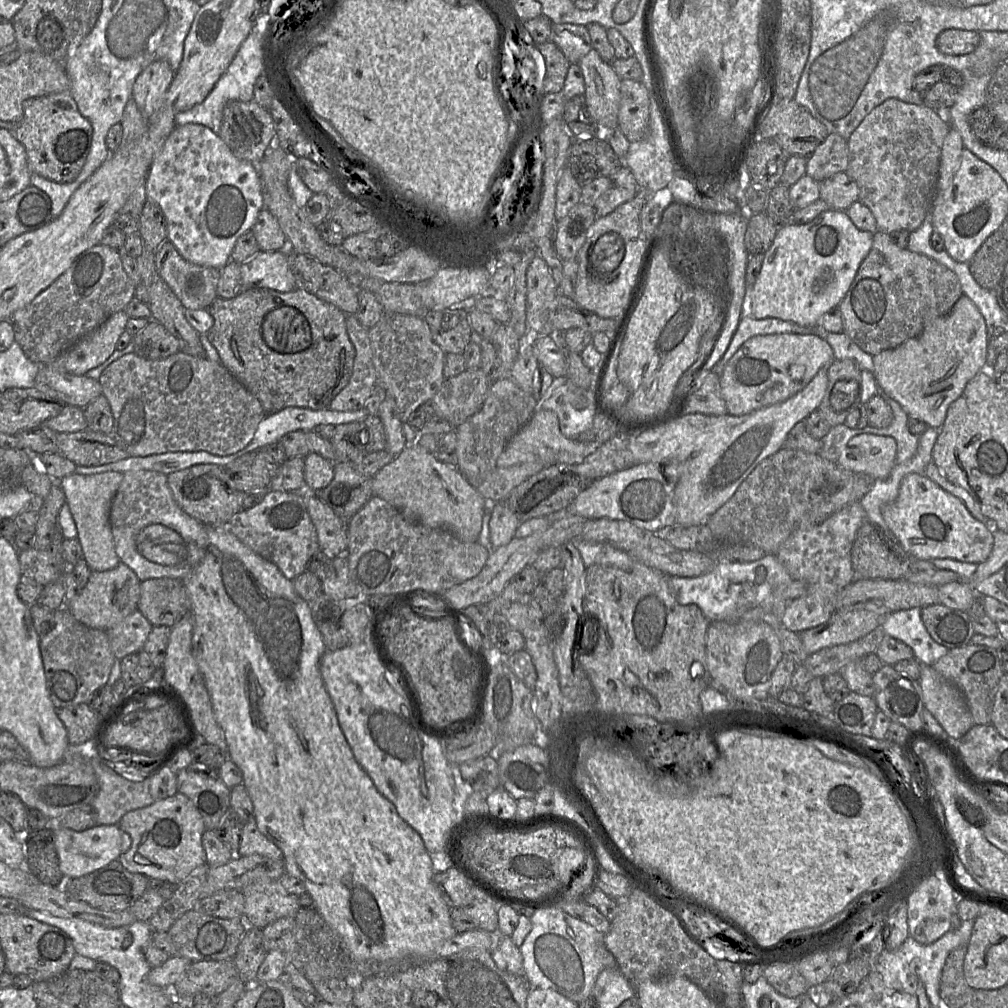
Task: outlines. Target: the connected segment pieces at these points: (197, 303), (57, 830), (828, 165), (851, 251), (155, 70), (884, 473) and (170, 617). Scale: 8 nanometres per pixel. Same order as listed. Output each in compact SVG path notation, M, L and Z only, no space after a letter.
M165 240L155 252L155 266L185 309L209 309L217 298L221 269L186 261L170 241Z
M52 823L55 848L59 859L60 870L65 879L79 878L95 872L122 854L122 831L118 824L96 825L83 831L65 828L59 823Z
M830 133L807 159L806 175L821 182L836 173L846 172L849 164L848 140Z
M829 209L806 224L784 224L764 254L760 273L751 288L751 314L756 319L776 318L804 327L817 327L819 318L838 307L871 250L873 234L856 228L846 211Z
M157 60L137 76L133 85L132 98L146 120L162 106L174 73L167 61Z
M861 434L851 438L837 463L844 469L863 473L874 480L887 478L896 465L897 444L889 436Z
M147 579L140 583L137 610L153 627L172 627L190 611L190 599L181 579Z

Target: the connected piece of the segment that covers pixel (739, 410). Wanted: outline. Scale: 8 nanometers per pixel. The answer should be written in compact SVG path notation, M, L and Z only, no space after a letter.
M781 333L749 338L728 360L719 375L720 391L728 414L745 415L787 400L834 359L832 347L819 335Z

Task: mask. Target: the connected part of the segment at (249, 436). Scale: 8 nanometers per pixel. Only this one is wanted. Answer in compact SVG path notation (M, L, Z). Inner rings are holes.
M179 351L162 360L147 360L132 352L110 364L102 373L99 382L102 394L109 401L114 425L112 437L129 456L150 456L168 452L209 452L218 456L232 455L244 449L253 439L259 423L266 416L259 400L220 362L215 363L206 357L198 358Z

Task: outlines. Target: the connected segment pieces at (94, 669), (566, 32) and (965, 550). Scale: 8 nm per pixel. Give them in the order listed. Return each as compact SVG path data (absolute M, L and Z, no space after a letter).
M65 606L54 611L54 627L44 637L40 638L40 652L46 687L56 709L88 704L94 692L107 684L115 661L106 632L83 625L73 617Z
M552 23L551 39L568 62L578 63L591 49L591 40L585 25Z
M924 473L904 476L896 499L885 504L881 512L891 533L913 558L952 558L980 564L993 549L993 528L976 519L959 498Z

